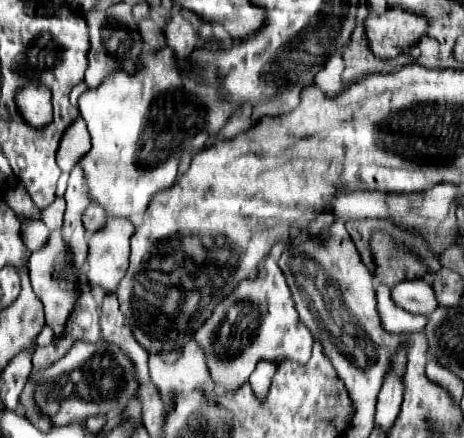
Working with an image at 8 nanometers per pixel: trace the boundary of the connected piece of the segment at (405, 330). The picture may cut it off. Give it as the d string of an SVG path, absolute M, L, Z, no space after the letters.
M384 284L376 286L376 304L382 328L388 334L412 334L422 332L426 326L426 316L410 314L402 308L398 308L390 298L390 288Z

